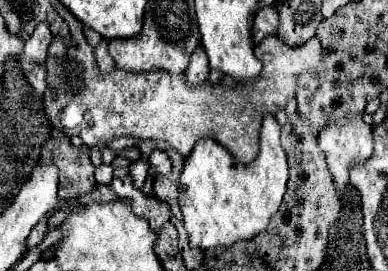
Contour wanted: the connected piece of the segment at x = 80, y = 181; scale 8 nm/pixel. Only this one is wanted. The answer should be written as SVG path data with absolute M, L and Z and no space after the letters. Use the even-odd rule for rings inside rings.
M50 138L42 146L42 164L54 162L60 170L60 198L78 198L88 194L94 186L94 164L90 162L88 152L70 144L68 138Z

